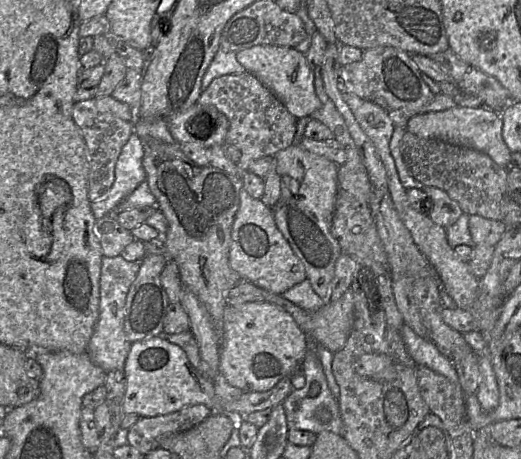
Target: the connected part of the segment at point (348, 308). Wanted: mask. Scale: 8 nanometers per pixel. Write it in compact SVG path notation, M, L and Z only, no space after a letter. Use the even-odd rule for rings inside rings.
M351 289L346 291L336 301L326 301L324 306L315 312L305 311L281 295L273 294L267 290L263 290L263 294L266 299L265 302L275 304L289 313L301 330L311 338L317 346L327 348L332 353L340 351L345 346L354 324L354 297Z

